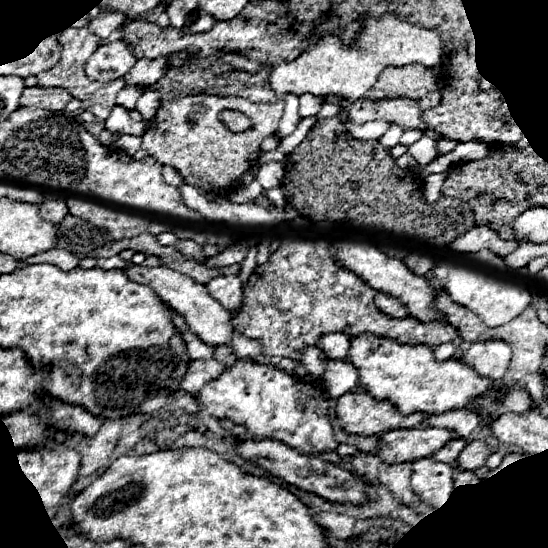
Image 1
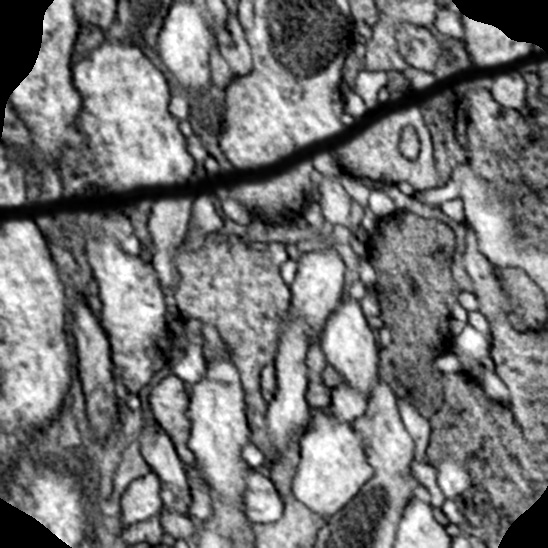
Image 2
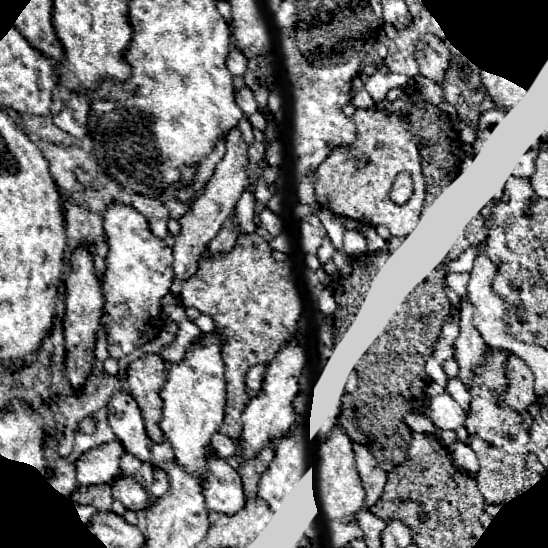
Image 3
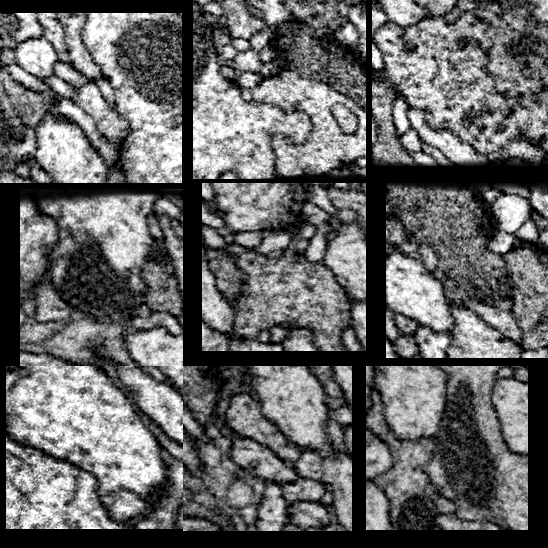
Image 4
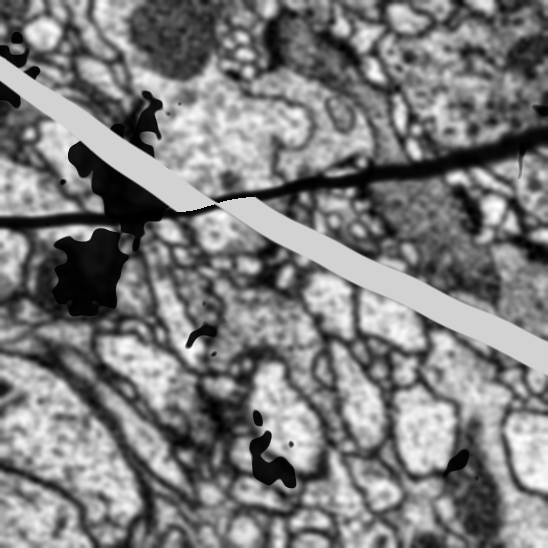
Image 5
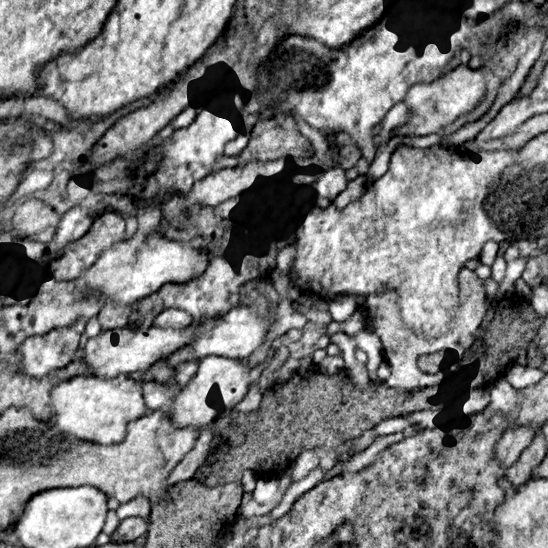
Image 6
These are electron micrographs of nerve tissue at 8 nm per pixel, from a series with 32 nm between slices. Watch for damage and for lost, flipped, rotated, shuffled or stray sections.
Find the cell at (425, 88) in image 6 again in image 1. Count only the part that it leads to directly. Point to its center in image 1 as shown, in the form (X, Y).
(19, 229)

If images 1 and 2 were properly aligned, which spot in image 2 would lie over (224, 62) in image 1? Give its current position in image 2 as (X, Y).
(455, 111)

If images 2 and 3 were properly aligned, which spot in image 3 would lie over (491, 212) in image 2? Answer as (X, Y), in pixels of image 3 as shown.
(496, 292)

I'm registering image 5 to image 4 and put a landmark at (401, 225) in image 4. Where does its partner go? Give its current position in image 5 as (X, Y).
(384, 221)

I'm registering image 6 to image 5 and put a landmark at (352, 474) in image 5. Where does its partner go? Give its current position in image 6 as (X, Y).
(63, 329)

